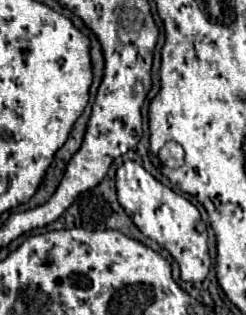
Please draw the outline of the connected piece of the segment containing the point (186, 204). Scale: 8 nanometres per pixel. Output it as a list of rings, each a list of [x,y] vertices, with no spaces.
[[[126,160],[116,170],[116,192],[118,192],[120,206],[138,226],[138,230],[144,236],[158,242],[162,248],[166,248],[172,254],[172,258],[178,262],[180,278],[184,282],[194,282],[194,284],[204,282],[212,261],[208,254],[206,224],[202,222],[198,208],[184,196],[176,194],[174,190],[158,182],[138,162],[132,162],[132,160]]]

